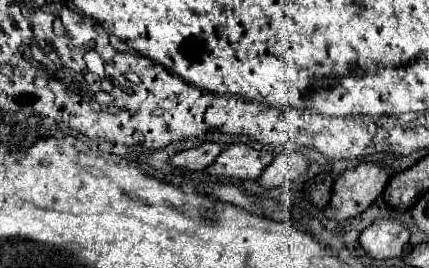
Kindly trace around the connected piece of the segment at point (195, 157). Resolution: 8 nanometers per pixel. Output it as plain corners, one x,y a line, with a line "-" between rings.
213,142
199,144
191,150
175,154
171,158
171,164
175,168
181,168
181,170
203,170
219,156
221,150
223,150
223,144
213,144

